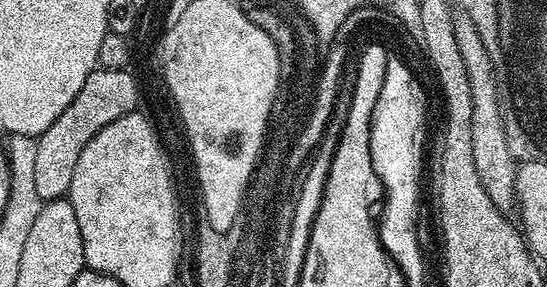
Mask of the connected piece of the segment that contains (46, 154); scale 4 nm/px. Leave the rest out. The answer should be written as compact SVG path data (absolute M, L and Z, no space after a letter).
M120 66L113 70L102 72L96 67L95 71L85 78L85 86L77 90L77 98L57 114L57 122L49 126L37 137L37 155L35 155L34 176L37 194L46 202L62 200L68 195L73 186L73 170L77 166L77 158L81 158L81 150L109 126L109 122L117 122L125 114L133 112L137 106L140 92L140 81L126 67Z

